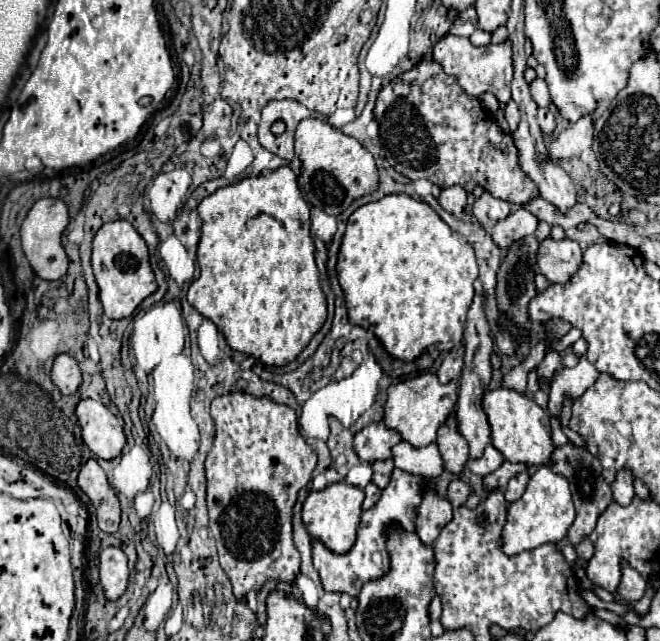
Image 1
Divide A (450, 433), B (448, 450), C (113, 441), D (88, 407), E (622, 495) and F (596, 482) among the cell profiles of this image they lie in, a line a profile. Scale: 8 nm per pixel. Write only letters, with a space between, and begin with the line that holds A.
A B
C D
E
F

